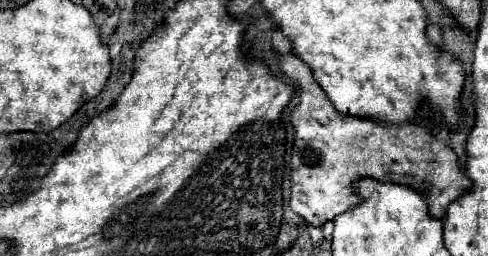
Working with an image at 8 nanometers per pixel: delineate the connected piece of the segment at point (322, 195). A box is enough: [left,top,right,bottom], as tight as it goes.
[278,54,470,226]

